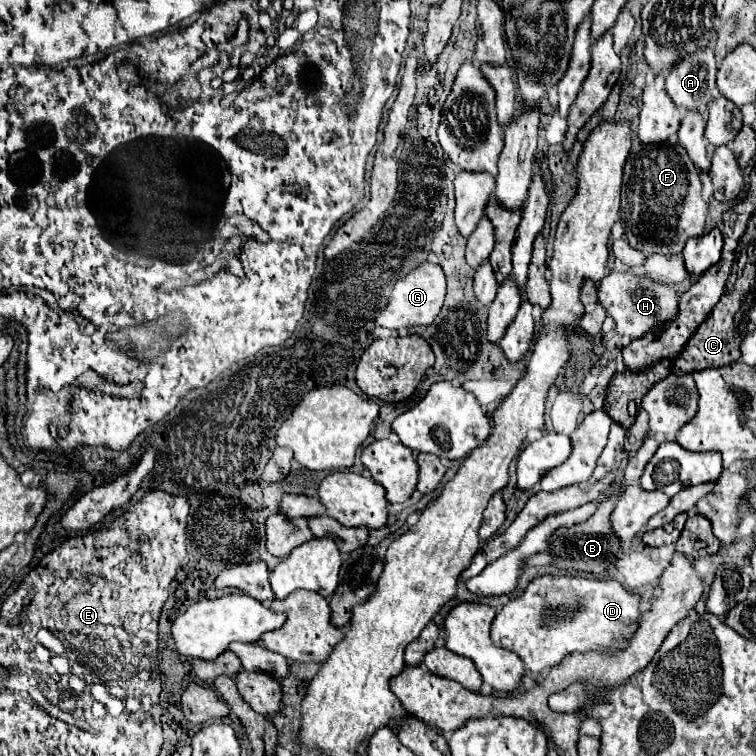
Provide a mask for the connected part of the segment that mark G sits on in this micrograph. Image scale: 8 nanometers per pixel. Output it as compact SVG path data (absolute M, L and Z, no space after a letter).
M423 262L415 270L411 270L405 278L395 282L393 294L389 298L389 304L381 310L377 316L377 324L383 328L399 330L399 328L411 328L411 326L427 326L433 324L435 316L439 314L445 298L445 274L439 264Z

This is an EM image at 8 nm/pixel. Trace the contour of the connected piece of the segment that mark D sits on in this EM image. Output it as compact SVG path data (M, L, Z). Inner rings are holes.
M550 575L535 578L523 596L511 598L503 610L497 614L491 626L491 640L505 650L515 652L523 662L525 668L531 670L533 674L543 674L545 670L559 666L565 656L575 654L575 652L615 652L627 648L633 632L639 626L641 618L641 596L635 592L629 592L627 588L621 586L619 580L607 578L606 580L597 578L587 578L579 575ZM561 610L561 618L557 618L553 612Z

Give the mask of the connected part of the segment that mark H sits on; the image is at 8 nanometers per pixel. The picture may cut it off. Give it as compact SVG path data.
M613 270L605 280L599 282L599 302L607 310L607 314L615 320L617 332L621 336L629 336L631 340L637 340L639 336L645 336L651 328L657 328L659 324L667 324L667 320L675 318L679 296L659 282L653 282L649 276L637 276L631 270Z

